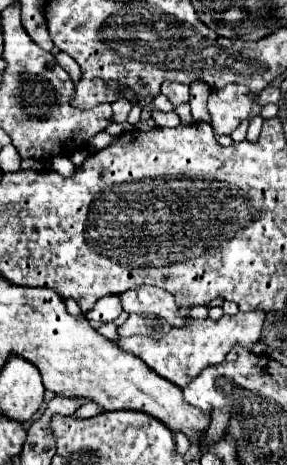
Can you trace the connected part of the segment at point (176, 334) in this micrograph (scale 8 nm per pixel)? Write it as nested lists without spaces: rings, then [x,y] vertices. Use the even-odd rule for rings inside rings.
[[[260,310],[254,312],[238,312],[234,316],[224,314],[220,320],[194,320],[190,318],[186,328],[172,328],[164,338],[154,340],[150,336],[132,336],[120,338],[118,346],[124,352],[134,352],[134,356],[142,358],[154,372],[164,376],[166,380],[174,382],[176,386],[184,388],[194,376],[198,376],[204,368],[214,366],[226,358],[234,344],[252,352],[252,346],[260,342],[260,332],[266,314]]]

